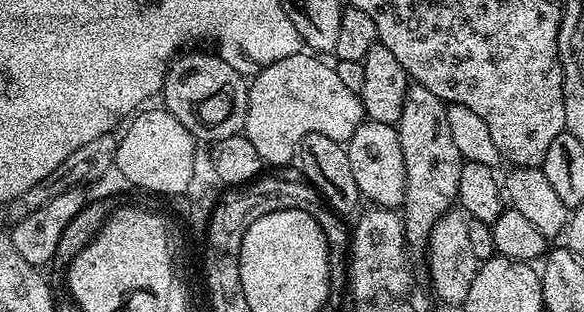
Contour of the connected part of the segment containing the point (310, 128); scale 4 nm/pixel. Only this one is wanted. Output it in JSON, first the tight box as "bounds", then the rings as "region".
{"bounds":[243,52,366,167],"region":[[[302,52],[275,60],[275,64],[252,75],[243,133],[259,152],[262,163],[288,167],[298,157],[301,142],[308,134],[331,136],[331,140],[348,143],[355,128],[366,121],[359,95],[340,82],[336,65],[328,66],[325,61],[324,57]]]}

